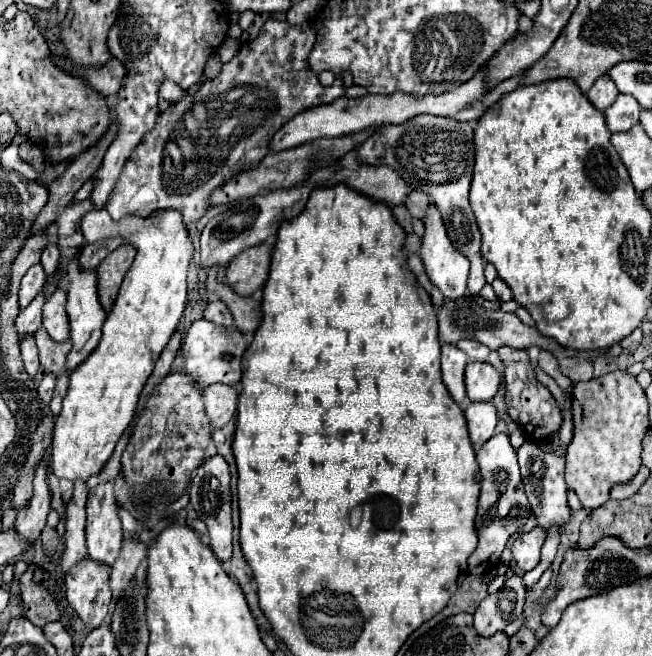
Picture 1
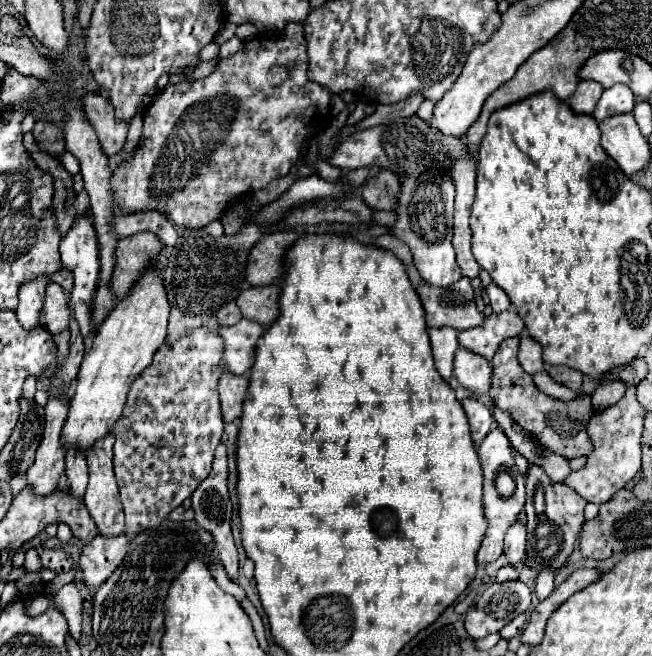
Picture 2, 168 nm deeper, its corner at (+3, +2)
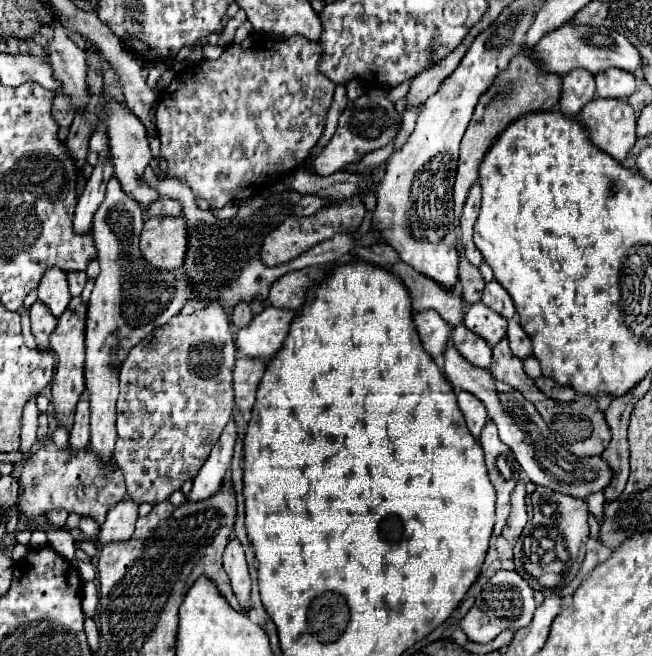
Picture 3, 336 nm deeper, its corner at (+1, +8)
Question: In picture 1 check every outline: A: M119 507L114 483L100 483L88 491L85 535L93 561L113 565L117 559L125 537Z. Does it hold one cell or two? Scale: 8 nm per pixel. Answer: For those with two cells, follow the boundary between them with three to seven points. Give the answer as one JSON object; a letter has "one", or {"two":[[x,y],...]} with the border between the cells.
{"A":"one"}

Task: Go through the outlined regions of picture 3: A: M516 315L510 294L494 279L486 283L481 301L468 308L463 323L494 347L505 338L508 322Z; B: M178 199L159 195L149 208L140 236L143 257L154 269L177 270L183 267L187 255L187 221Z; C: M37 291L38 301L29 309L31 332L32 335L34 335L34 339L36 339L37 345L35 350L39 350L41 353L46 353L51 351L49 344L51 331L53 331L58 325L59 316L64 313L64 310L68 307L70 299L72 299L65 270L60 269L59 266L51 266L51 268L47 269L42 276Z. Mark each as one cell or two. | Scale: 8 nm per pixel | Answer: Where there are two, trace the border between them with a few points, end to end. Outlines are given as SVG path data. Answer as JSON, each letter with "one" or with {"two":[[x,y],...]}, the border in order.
{"A":{"two":[[481,300],[494,310],[508,321]]},"B":{"two":[[181,213],[172,216],[155,214],[147,216]]},"C":{"two":[[38,301],[54,316],[58,317]]}}

